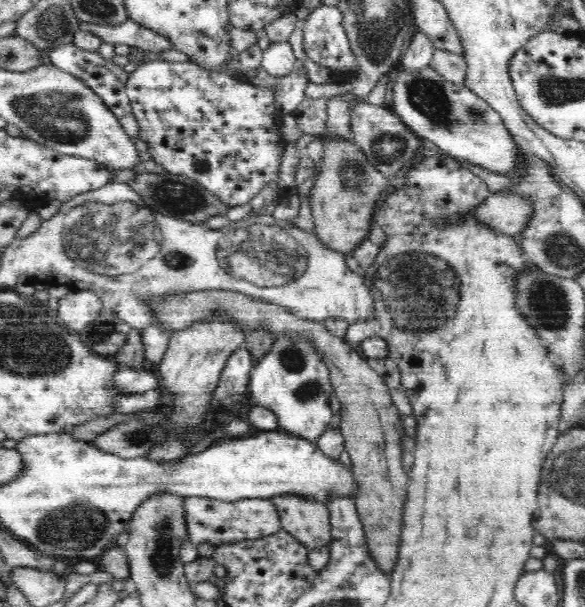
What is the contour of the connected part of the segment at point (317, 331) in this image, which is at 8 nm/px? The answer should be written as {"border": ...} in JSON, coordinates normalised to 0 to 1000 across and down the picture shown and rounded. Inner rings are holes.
{"border":[[[391,478],[332,479],[313,486],[277,488],[255,494],[253,501],[256,514],[289,547],[306,547],[313,540],[326,540],[333,534],[350,534],[350,530],[376,524],[376,527],[397,530],[410,547],[422,547],[436,539],[443,539],[443,542],[450,539],[450,542],[460,542],[467,549],[467,560],[470,562],[477,557],[506,557],[506,560],[523,560],[523,563],[533,567],[537,580],[542,580],[542,586],[549,588],[550,600],[556,600],[557,606],[562,608],[562,623],[566,634],[569,634],[571,651],[583,664],[581,703],[578,707],[585,712],[588,741],[593,743],[600,756],[600,774],[610,789],[610,796],[614,796],[614,817],[607,820],[605,832],[614,843],[614,853],[621,865],[631,913],[646,928],[650,939],[668,951],[680,919],[691,834],[699,815],[696,812],[699,787],[697,781],[689,778],[689,771],[685,771],[685,735],[682,735],[689,702],[685,702],[685,689],[682,689],[684,679],[665,651],[662,634],[648,616],[634,606],[629,593],[617,580],[607,578],[588,558],[566,550],[552,529],[521,527],[484,504],[456,496],[439,498],[439,493],[432,489],[426,491],[424,486],[398,483]]]}

